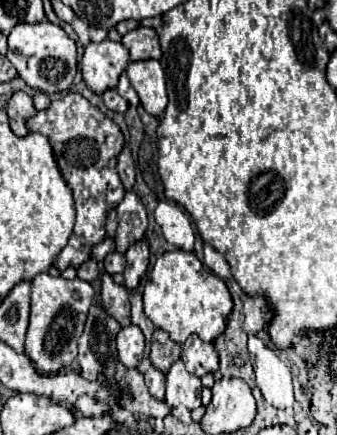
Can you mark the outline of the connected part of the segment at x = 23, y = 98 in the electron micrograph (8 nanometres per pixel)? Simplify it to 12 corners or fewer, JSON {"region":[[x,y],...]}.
{"region":[[15,91],[7,101],[11,131],[25,137],[25,121],[37,109],[27,93]]}

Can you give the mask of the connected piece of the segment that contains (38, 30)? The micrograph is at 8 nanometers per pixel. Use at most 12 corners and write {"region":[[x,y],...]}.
{"region":[[43,19],[9,33],[7,59],[47,95],[71,87],[75,41]]}

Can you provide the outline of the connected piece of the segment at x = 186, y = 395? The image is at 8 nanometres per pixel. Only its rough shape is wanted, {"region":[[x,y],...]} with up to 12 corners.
{"region":[[175,361],[167,371],[169,407],[201,405],[201,381]]}

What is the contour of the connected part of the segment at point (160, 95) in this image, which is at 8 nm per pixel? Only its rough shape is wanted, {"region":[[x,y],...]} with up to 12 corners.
{"region":[[135,61],[127,77],[147,113],[167,107],[165,73],[159,61]]}

